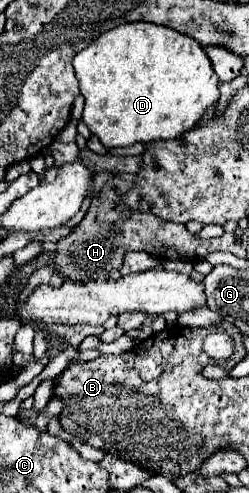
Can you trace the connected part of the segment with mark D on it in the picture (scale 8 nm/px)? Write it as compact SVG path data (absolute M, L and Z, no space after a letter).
M137 21L105 31L73 57L73 67L85 97L83 121L107 149L175 139L195 127L207 107L219 101L219 77L203 47L155 23Z

